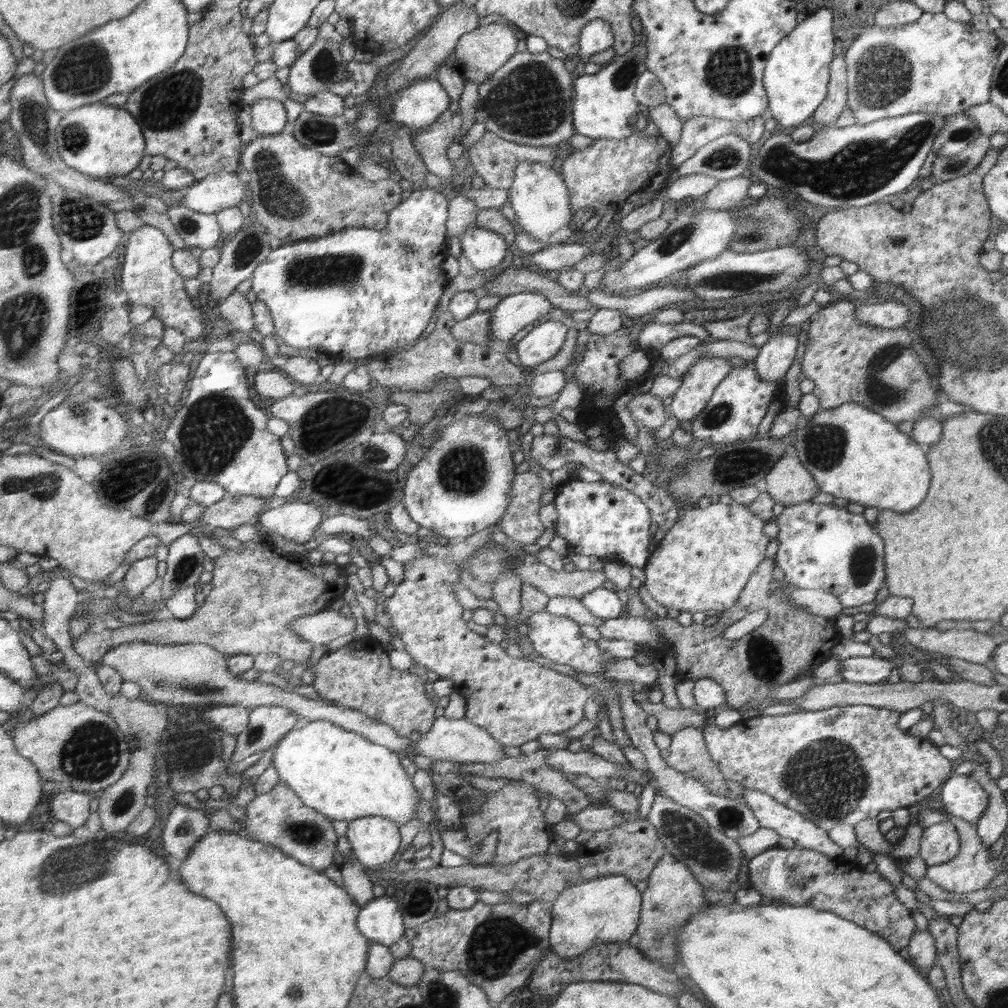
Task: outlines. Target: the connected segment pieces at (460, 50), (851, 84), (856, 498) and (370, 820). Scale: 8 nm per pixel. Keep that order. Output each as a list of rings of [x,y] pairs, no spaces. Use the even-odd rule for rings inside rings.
[[[490,24],[479,27],[459,38],[454,48],[454,68],[458,70],[465,80],[471,80],[478,86],[487,82],[499,68],[508,62],[508,59],[516,52],[516,36],[509,26],[502,24]]]
[[[943,12],[924,13],[916,22],[897,28],[868,28],[868,32],[858,36],[850,48],[843,48],[848,76],[848,108],[854,113],[856,122],[863,125],[910,113],[949,117],[972,106],[989,103],[991,79],[1002,48],[1004,44],[993,31],[978,32],[972,22],[949,20]]]
[[[846,403],[831,410],[820,410],[810,420],[801,421],[800,430],[794,437],[794,446],[798,451],[799,462],[813,477],[819,490],[834,497],[847,499],[867,508],[878,511],[910,512],[920,506],[922,498],[928,492],[930,468],[926,454],[918,442],[898,430],[896,424],[872,409],[858,403]]]
[[[366,816],[350,820],[344,836],[359,861],[370,866],[390,862],[400,848],[398,824],[388,820],[386,816]]]

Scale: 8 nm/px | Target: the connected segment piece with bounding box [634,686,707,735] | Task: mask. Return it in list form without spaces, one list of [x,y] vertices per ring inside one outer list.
[[[645,686],[642,692],[635,692],[634,699],[646,712],[646,714],[658,718],[658,729],[664,731],[664,734],[673,735],[682,728],[702,729],[706,725],[706,714],[698,709],[686,709],[678,707],[677,709],[666,708],[664,704],[652,703],[648,696],[652,690]]]

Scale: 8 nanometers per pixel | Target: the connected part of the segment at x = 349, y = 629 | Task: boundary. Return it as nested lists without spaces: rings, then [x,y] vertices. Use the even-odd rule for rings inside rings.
[[[328,608],[312,616],[294,620],[288,624],[288,627],[296,631],[304,641],[310,641],[314,646],[319,646],[330,640],[336,640],[338,636],[354,632],[356,619],[351,613],[344,615],[340,611]]]

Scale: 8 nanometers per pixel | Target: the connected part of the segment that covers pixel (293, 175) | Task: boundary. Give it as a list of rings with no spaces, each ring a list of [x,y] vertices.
[[[280,132],[279,134],[260,134],[255,135],[252,140],[246,146],[246,150],[243,152],[243,163],[241,164],[243,175],[247,180],[247,185],[252,191],[252,212],[256,215],[256,222],[264,227],[269,228],[272,237],[280,239],[282,242],[294,242],[304,239],[320,239],[324,236],[334,235],[338,232],[343,231],[342,228],[346,227],[366,227],[382,229],[387,224],[388,218],[390,218],[390,212],[394,209],[394,206],[399,206],[400,204],[400,194],[402,194],[402,188],[398,186],[397,182],[392,182],[391,179],[384,179],[378,181],[370,181],[364,179],[358,171],[356,171],[352,166],[344,162],[340,157],[340,154],[334,156],[324,156],[323,154],[317,153],[314,149],[304,147],[300,144],[295,137],[288,132]]]

